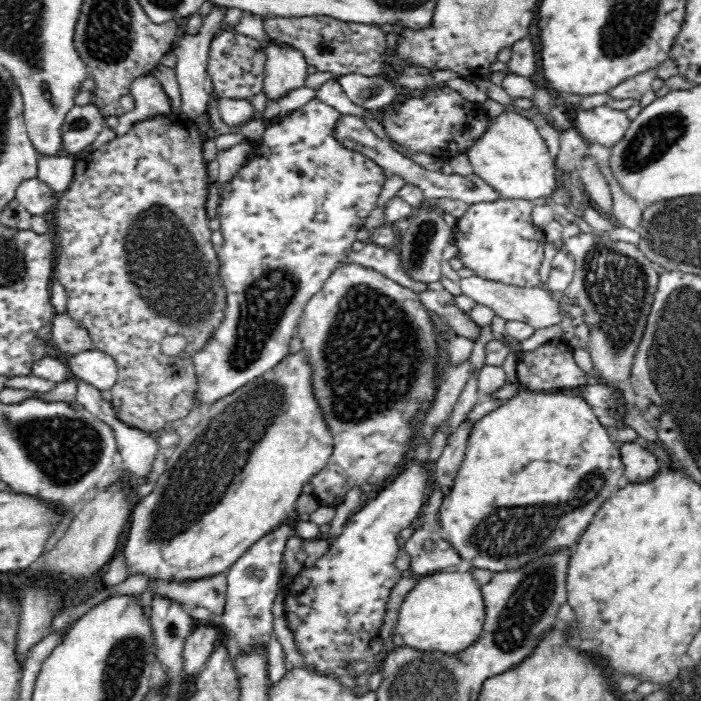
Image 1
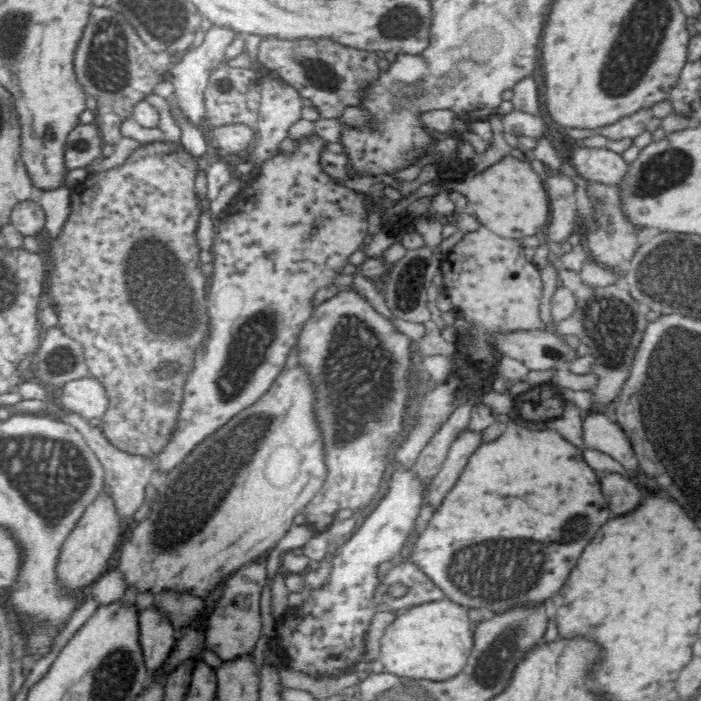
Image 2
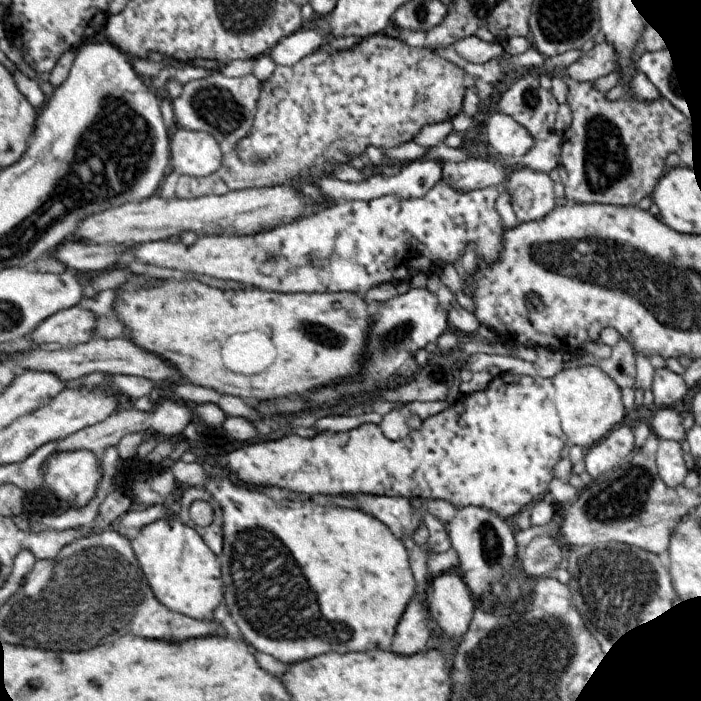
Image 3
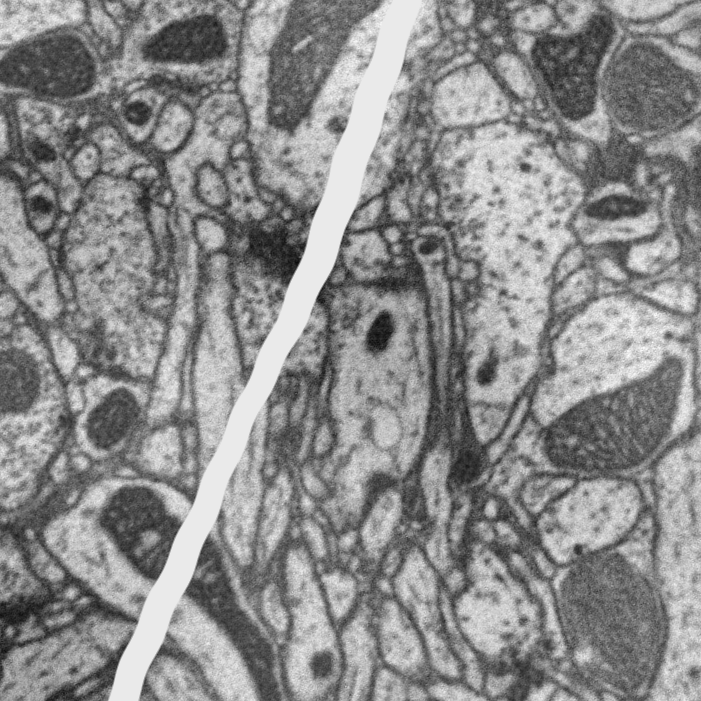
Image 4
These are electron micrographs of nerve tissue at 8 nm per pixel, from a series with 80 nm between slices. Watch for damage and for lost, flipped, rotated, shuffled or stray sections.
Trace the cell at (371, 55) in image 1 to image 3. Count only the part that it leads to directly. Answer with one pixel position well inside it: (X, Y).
(615, 152)

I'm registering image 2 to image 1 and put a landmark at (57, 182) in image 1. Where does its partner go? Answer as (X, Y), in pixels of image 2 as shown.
(50, 205)

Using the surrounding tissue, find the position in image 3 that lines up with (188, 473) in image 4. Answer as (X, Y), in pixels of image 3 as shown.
(175, 189)

